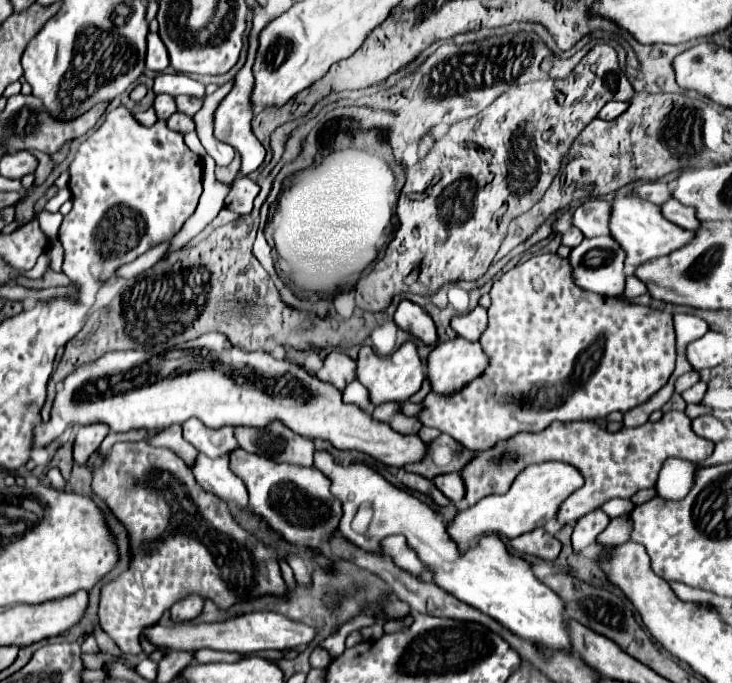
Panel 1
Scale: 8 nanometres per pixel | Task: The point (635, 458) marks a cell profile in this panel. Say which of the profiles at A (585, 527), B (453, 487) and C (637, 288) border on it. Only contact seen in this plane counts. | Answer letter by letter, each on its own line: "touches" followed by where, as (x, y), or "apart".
A: touches (585, 514)
B: touches (464, 484)
C: apart

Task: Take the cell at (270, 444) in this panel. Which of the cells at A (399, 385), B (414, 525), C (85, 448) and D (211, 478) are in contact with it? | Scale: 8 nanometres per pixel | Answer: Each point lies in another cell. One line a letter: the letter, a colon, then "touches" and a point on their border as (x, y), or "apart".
A: apart
B: touches (313, 458)
C: apart
D: apart

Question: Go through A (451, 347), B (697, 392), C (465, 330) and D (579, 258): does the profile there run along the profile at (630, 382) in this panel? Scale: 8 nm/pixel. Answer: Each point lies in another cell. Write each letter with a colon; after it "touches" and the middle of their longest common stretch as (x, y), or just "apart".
A: touches (473, 379)
B: apart
C: touches (486, 326)
D: touches (585, 288)

